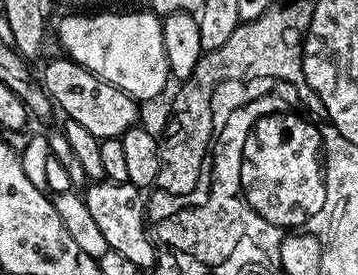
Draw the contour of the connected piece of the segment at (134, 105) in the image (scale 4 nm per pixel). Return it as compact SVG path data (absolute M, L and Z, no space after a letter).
M70 58L51 60L43 68L41 83L50 98L52 105L64 113L66 119L85 126L89 134L93 134L101 142L121 138L130 128L136 127L140 105L129 94L125 94L117 86L102 80L88 68L83 68Z

